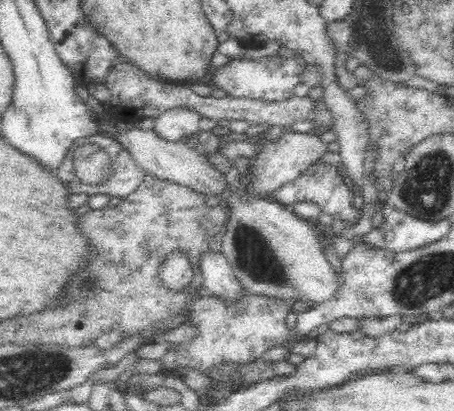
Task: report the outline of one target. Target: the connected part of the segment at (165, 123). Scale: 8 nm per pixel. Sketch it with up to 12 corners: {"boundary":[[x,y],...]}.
{"boundary":[[188,108],[166,110],[154,132],[168,142],[190,140],[200,120]]}

